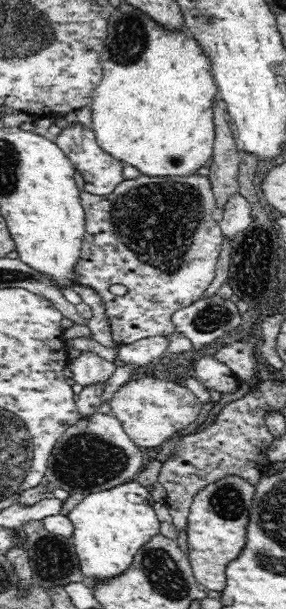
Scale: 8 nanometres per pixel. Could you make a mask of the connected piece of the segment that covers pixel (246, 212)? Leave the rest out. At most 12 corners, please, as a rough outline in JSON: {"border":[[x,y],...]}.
{"border":[[238,191],[225,203],[219,222],[223,239],[252,222],[252,207]]}

